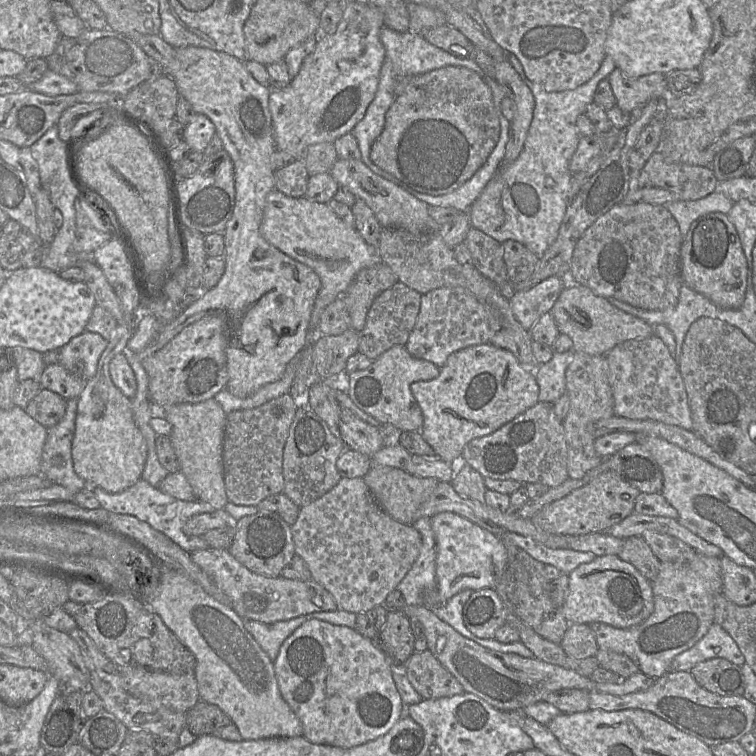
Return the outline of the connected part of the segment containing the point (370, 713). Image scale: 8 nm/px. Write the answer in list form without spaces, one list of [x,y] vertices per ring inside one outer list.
[[[317,619],[308,620],[284,640],[273,665],[281,696],[301,722],[301,736],[313,744],[339,748],[353,748],[362,745],[384,735],[405,713],[405,705],[393,680],[394,669],[402,666],[392,663],[378,645],[377,640],[363,637],[354,628],[333,625]]]

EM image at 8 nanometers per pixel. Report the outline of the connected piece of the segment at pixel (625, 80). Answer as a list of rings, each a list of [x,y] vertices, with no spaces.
[[[618,68],[608,76],[616,105],[626,113],[643,105],[651,99],[659,99],[668,95],[666,75],[651,73],[637,78],[629,78]]]

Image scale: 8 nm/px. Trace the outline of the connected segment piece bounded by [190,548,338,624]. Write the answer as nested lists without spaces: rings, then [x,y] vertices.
[[[214,548],[196,550],[190,553],[190,558],[229,597],[232,609],[243,620],[272,624],[306,614],[338,609],[331,594],[312,579],[301,581],[280,576],[269,578],[253,573],[239,563],[228,550]]]

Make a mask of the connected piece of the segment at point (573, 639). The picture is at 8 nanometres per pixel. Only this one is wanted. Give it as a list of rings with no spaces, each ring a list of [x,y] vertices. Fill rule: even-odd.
[[[570,624],[560,646],[574,660],[595,656],[599,648],[595,634],[588,624]]]

